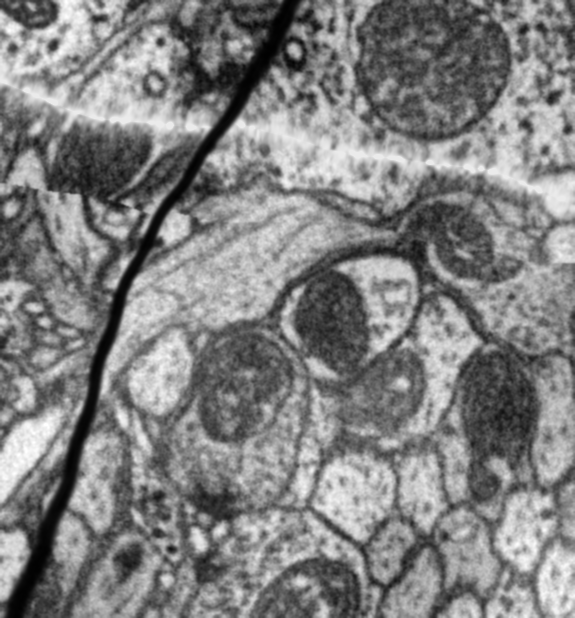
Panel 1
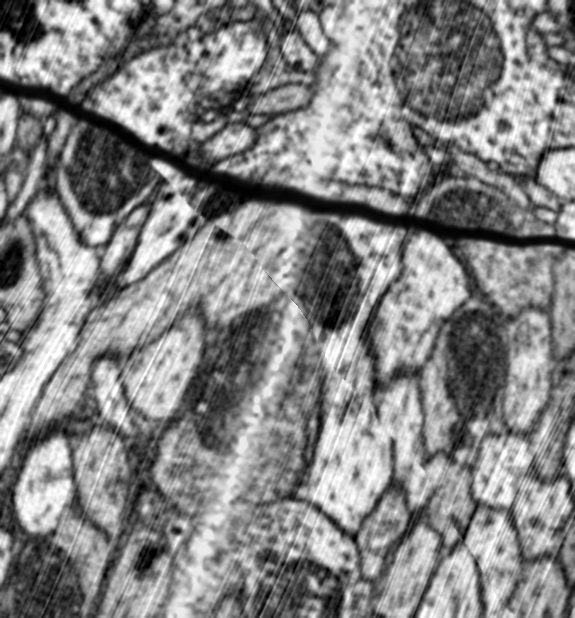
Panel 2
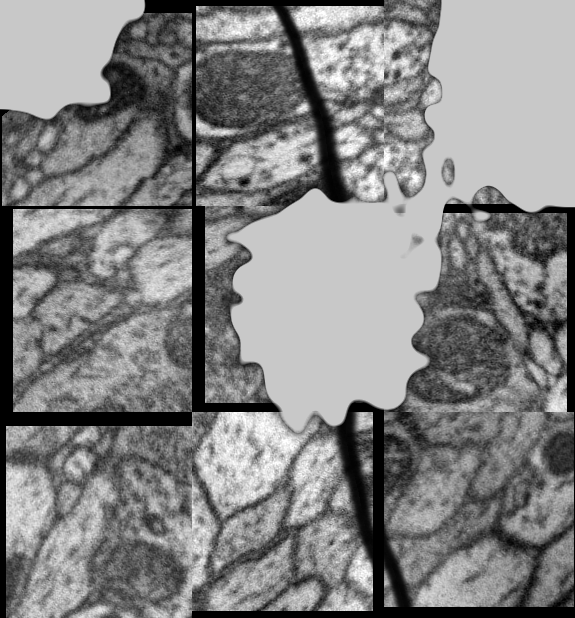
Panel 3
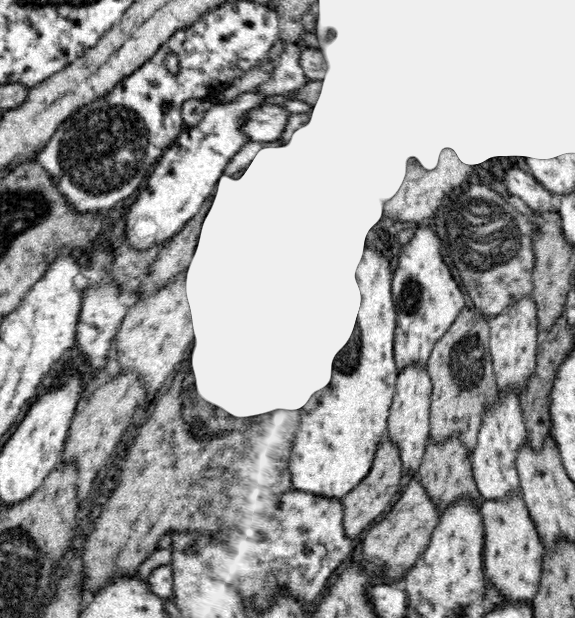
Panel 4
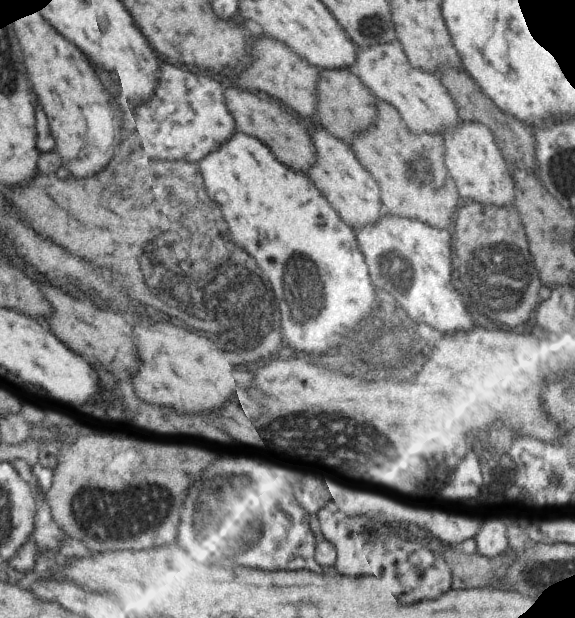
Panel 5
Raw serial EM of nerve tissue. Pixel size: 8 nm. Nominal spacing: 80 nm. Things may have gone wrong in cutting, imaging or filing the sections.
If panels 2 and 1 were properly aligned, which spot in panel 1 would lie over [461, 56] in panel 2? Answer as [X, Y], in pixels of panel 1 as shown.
[453, 60]

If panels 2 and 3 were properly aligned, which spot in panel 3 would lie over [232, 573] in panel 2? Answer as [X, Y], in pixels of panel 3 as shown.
[97, 506]

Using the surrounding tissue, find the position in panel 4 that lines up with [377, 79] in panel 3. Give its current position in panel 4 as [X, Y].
[219, 65]

